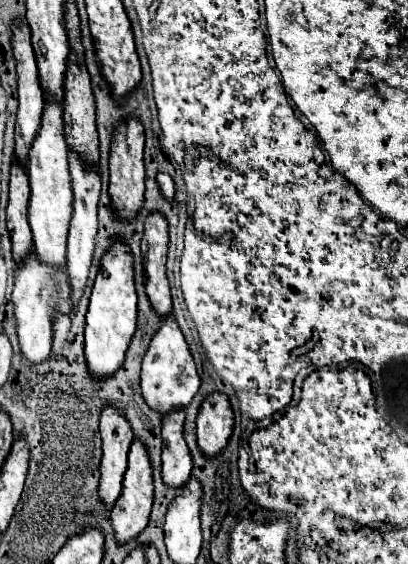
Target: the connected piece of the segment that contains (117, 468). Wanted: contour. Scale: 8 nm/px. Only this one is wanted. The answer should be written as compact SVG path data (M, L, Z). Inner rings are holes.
M106 405L100 415L100 435L102 435L102 465L100 465L100 499L110 507L120 497L122 479L128 463L128 451L132 445L132 429L124 413L114 407Z

